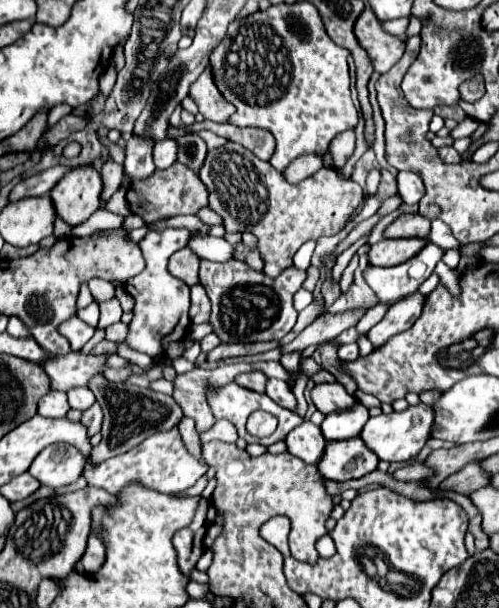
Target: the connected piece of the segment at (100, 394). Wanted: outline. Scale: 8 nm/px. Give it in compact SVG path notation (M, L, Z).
M102 374L92 377L88 382L88 388L94 392L96 400L100 402L100 406L104 410L102 442L92 450L92 458L96 458L96 462L122 454L128 448L134 448L144 438L154 434L158 430L158 426L162 426L166 430L166 428L176 426L182 418L182 410L174 402L172 396L158 394L148 388L138 388L138 386L124 384L124 382L114 384L114 382L108 382Z

